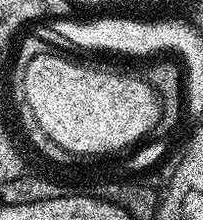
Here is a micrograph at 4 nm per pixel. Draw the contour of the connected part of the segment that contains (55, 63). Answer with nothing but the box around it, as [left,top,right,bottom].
[25,55,162,156]

